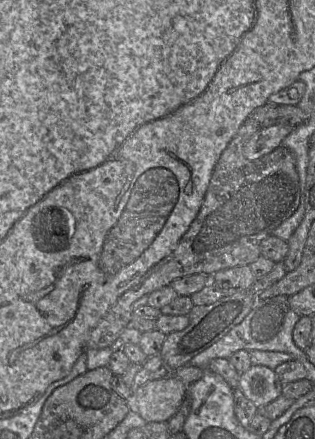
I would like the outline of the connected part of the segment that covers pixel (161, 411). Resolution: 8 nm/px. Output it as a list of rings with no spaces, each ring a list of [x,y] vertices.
[[[175,376],[153,380],[140,386],[126,400],[131,412],[140,415],[147,423],[167,422],[180,409],[187,397],[187,387]]]

